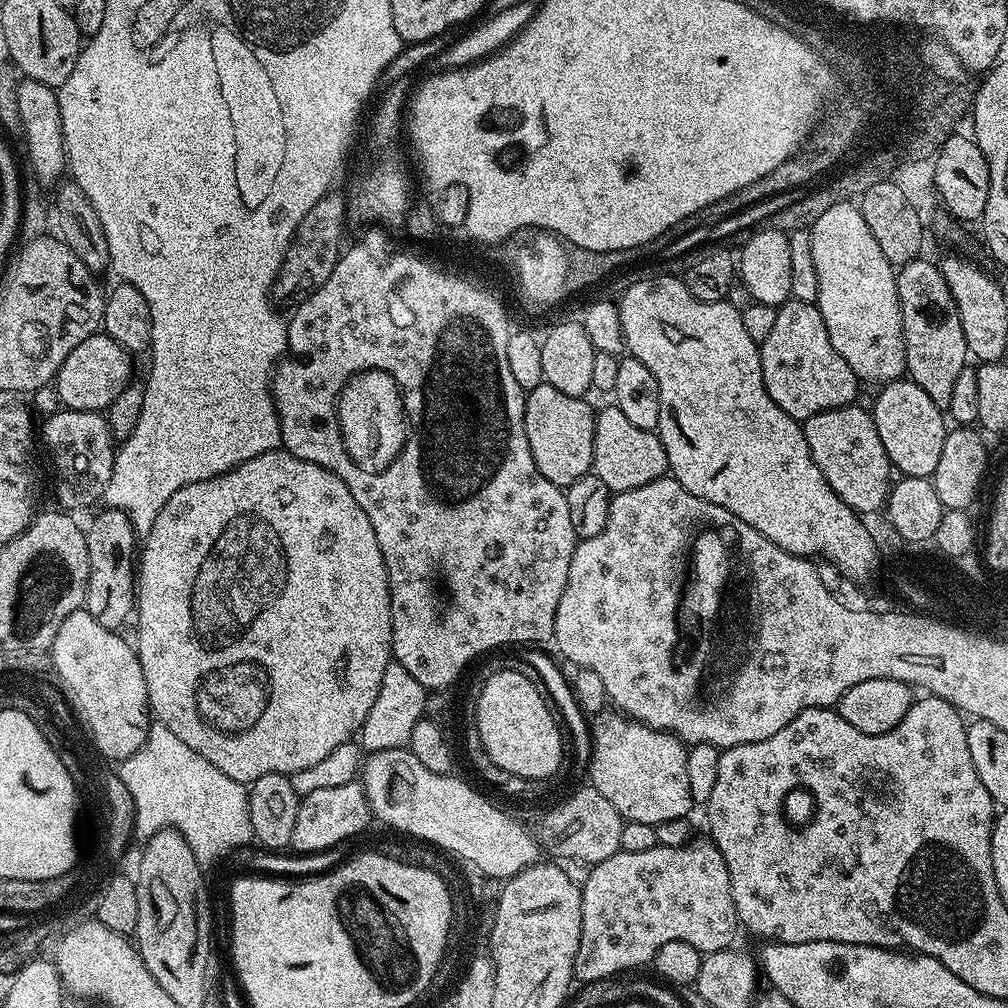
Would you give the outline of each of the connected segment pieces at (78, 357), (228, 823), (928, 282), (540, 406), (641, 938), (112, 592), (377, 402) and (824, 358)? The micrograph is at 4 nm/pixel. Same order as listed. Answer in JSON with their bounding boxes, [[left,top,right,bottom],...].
[[54,334,133,413],[118,722,253,870],[896,258,969,410],[524,383,596,490],[574,838,738,984],[83,508,138,630],[337,371,407,473],[758,298,858,422]]

